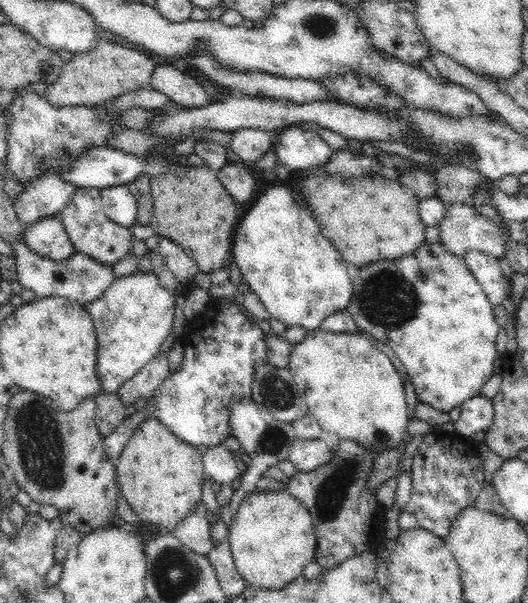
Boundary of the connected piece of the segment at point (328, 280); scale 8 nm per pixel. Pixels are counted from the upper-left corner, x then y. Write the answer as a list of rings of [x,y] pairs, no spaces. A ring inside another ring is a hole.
[[[287,186],[267,187],[257,195],[257,199],[235,229],[231,249],[231,259],[238,265],[242,279],[249,285],[251,292],[257,295],[271,318],[279,319],[287,326],[314,330],[319,328],[325,318],[337,311],[343,311],[351,303],[353,284],[347,273],[347,263],[321,234],[312,212],[297,204]]]

